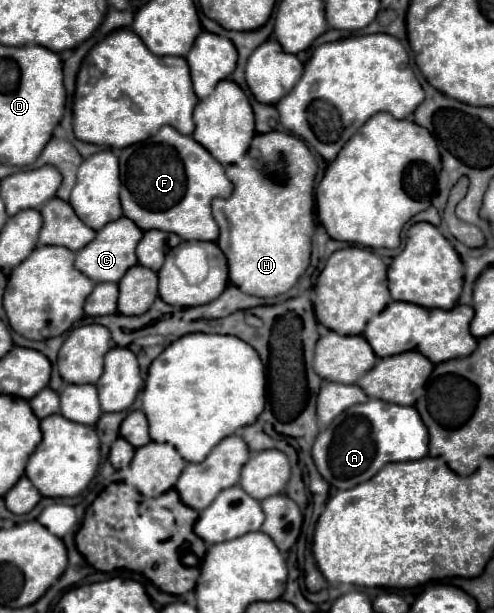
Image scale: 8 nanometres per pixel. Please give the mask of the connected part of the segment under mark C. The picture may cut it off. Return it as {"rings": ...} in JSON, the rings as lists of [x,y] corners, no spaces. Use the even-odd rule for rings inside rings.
{"rings":[[[121,216],[119,220],[113,220],[101,230],[97,230],[95,240],[75,254],[75,268],[85,276],[89,276],[93,282],[119,282],[123,274],[137,264],[135,248],[141,236],[143,230],[137,228],[137,224],[133,224],[133,220],[129,220],[127,216]]]}

